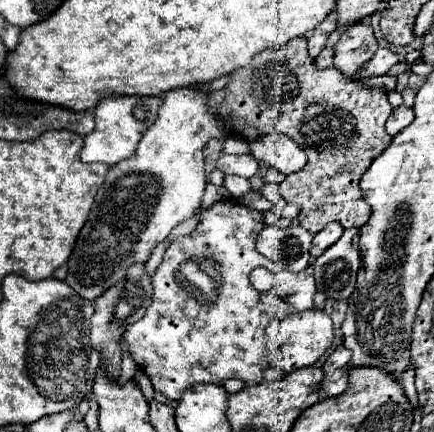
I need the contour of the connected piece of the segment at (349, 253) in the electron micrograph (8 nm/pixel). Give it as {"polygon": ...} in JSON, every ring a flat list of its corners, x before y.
{"polygon":[[346,229,342,237,314,261,318,291,334,299,348,299,352,295,360,269,358,239,358,229]]}

